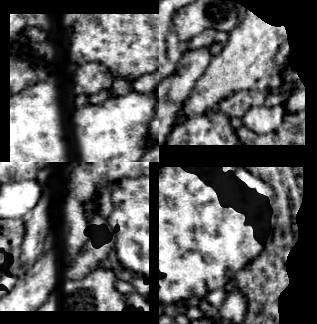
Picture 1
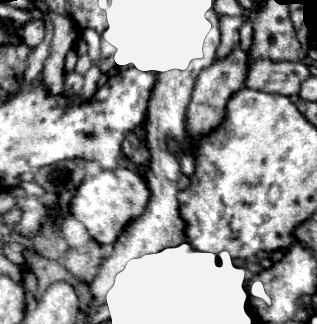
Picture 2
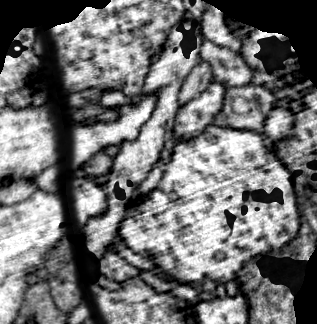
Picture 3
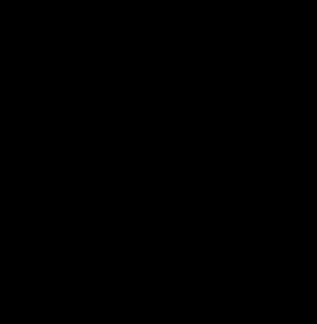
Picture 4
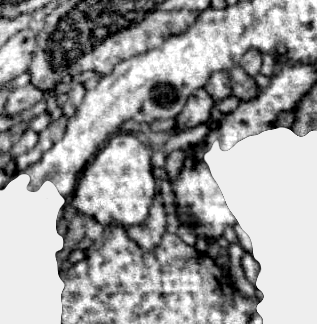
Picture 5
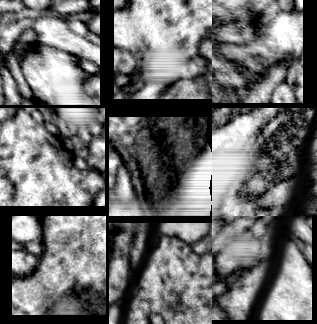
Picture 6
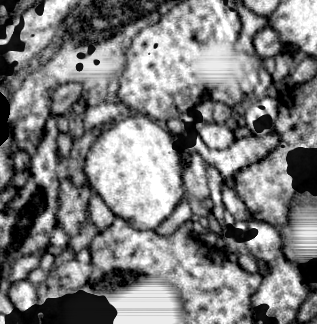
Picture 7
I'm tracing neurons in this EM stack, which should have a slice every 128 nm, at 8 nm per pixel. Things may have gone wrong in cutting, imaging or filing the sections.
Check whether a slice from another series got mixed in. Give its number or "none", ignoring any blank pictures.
none

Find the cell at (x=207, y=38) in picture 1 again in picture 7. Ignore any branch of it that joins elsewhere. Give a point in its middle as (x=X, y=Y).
(x=230, y=93)

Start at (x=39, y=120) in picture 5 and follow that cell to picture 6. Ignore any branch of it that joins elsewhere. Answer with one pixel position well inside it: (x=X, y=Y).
(x=229, y=261)

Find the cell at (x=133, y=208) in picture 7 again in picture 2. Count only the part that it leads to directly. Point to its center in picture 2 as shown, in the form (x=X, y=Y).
(x=105, y=202)

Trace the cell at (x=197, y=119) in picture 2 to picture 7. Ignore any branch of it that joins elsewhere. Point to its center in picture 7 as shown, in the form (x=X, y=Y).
(x=268, y=44)

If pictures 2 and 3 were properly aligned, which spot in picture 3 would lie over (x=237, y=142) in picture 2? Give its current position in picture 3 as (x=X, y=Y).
(x=203, y=167)

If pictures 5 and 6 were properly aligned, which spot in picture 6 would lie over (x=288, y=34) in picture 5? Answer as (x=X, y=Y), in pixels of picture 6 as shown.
(x=153, y=40)

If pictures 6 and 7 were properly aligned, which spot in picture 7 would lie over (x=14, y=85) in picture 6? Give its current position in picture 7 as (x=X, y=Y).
(x=184, y=193)

